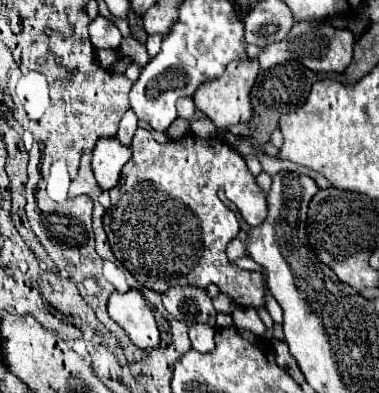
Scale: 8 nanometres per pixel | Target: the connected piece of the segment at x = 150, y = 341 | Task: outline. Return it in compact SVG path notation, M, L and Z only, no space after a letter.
M139 290L129 292L113 292L109 296L109 318L117 322L133 344L141 350L159 346L159 330L153 318L153 310Z

